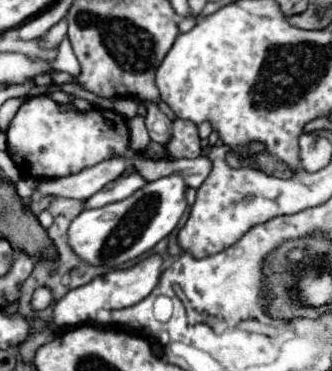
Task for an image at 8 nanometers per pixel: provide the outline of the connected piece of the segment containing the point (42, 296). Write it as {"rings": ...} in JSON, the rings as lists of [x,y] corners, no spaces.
{"rings":[[[36,288],[34,294],[32,294],[32,300],[30,300],[30,306],[36,308],[36,310],[44,310],[46,306],[52,306],[54,304],[54,296],[50,292],[50,288]]]}

